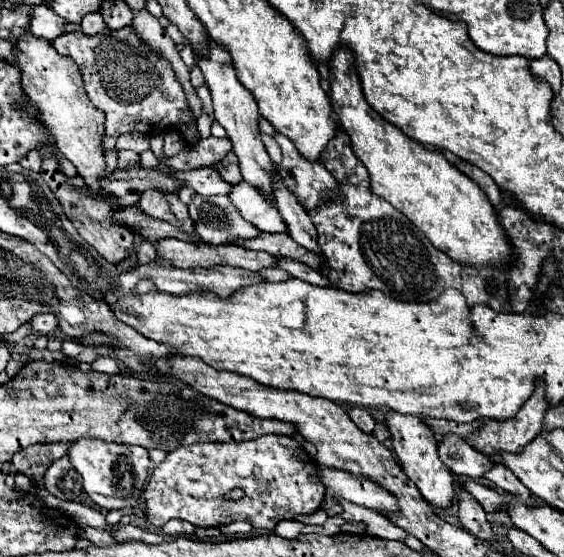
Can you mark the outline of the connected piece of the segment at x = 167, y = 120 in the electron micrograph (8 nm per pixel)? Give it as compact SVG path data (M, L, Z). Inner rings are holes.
M132 26L122 30L104 30L96 36L70 32L58 36L52 44L56 44L58 54L70 54L78 64L90 102L106 114L106 136L102 140L106 150L112 150L116 138L126 132L158 136L178 130L188 146L196 146L200 142L196 116L188 106L184 88L176 80L170 62L150 50L142 50L142 42L134 34Z

